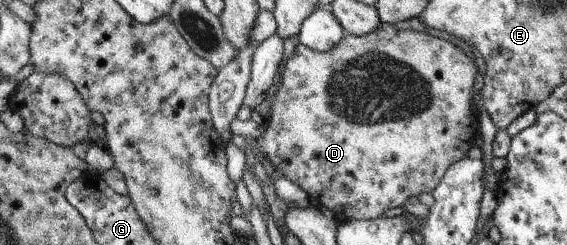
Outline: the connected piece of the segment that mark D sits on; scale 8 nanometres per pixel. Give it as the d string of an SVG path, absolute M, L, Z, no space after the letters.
M380 24L375 31L367 35L356 36L345 33L343 40L330 51L315 51L299 43L292 56L285 60L283 72L280 71L279 76L275 74L273 78L273 84L279 83L279 88L276 88L272 96L271 114L264 122L264 136L259 136L256 142L260 152L274 170L280 170L284 178L305 190L314 204L326 207L333 214L342 216L343 212L347 220L362 220L397 213L403 210L402 205L406 200L415 199L418 194L434 191L450 170L451 164L467 156L470 146L474 144L474 134L478 132L478 122L474 120L470 110L473 104L474 82L476 82L476 62L473 58L468 58L468 54L460 50L456 44L438 38L437 35L398 29L393 24Z

